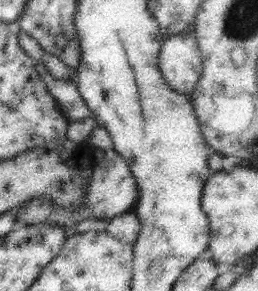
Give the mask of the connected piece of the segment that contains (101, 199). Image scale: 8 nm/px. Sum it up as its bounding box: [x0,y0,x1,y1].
[52,126,138,228]

